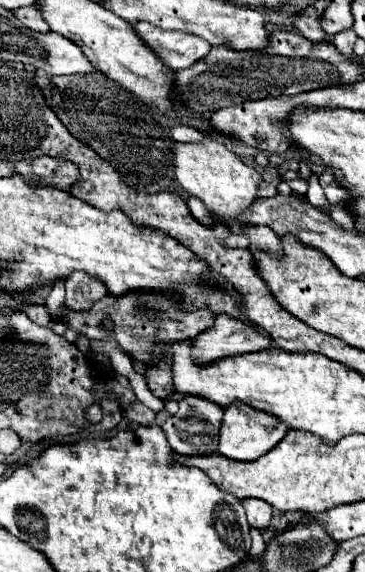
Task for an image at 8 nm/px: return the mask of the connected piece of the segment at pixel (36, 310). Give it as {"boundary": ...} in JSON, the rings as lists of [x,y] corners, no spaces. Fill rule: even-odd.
{"boundary":[[[31,304],[31,306],[23,306],[23,310],[25,310],[25,314],[27,314],[35,324],[39,324],[39,326],[49,326],[51,318],[49,318],[49,314],[47,314],[47,310],[45,310],[43,306]]]}

